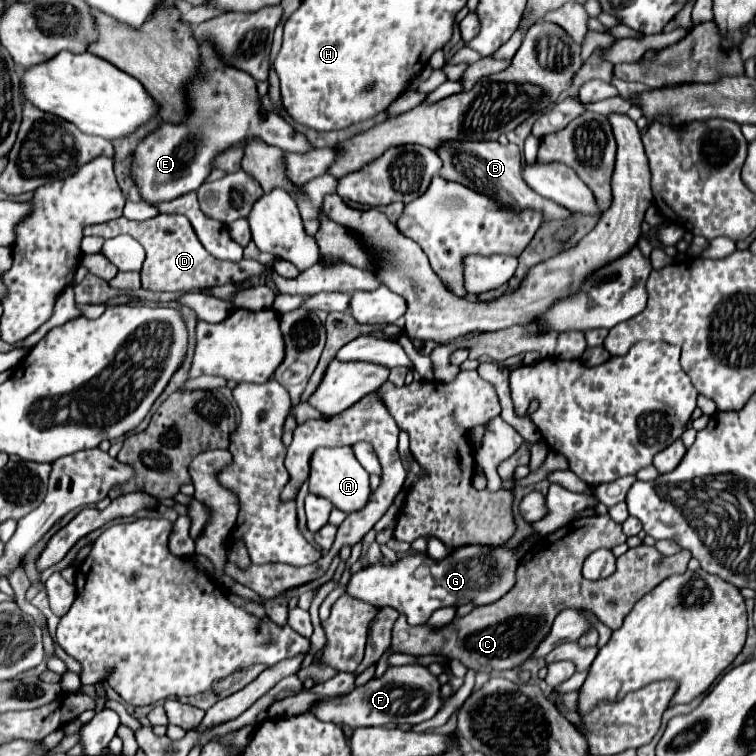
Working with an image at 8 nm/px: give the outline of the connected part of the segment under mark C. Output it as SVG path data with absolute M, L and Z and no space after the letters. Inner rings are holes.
M609 514L595 518L579 518L559 528L557 532L543 536L521 560L517 568L517 584L509 594L489 606L473 608L467 616L455 618L451 628L431 630L429 626L409 626L403 616L397 618L393 626L393 652L403 652L411 656L441 654L449 660L459 658L467 668L475 672L491 670L513 670L525 664L535 646L551 632L555 616L563 608L589 608L595 616L617 630L623 618L631 612L635 602L651 592L657 584L673 574L683 574L691 552L681 550L673 556L663 556L657 548L638 546L617 558L615 574L605 580L585 580L581 574L583 560L597 548L623 544L625 536L619 524L615 524Z

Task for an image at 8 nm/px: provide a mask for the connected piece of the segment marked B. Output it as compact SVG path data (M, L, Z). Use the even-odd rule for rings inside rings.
M443 142L443 146L437 146L437 154L443 160L439 174L445 180L453 180L463 186L469 186L481 194L487 194L487 196L503 202L503 204L511 204L517 210L535 208L535 210L543 212L545 220L565 220L571 216L563 206L535 194L525 184L525 180L521 176L521 168L523 168L521 154L515 144L503 146L499 142Z

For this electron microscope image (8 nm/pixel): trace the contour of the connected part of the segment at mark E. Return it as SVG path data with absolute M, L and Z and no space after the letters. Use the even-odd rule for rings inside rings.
M199 46L199 54L199 60L205 64L203 72L195 74L195 78L191 78L191 86L187 86L191 118L181 124L159 126L157 132L147 134L133 150L129 176L145 204L157 206L159 202L169 202L187 192L199 190L199 186L213 172L215 156L249 136L255 136L285 152L303 154L311 150L307 138L295 132L277 112L263 110L255 78L235 70L233 66L223 66L223 62L215 58L215 50L211 50L211 46Z

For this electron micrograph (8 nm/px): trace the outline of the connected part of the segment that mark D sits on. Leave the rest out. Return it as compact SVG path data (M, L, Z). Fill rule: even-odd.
M159 214L157 218L135 222L127 220L125 216L89 226L89 236L101 236L101 238L115 238L119 234L133 236L143 248L145 248L145 264L141 268L141 288L153 290L153 292L195 292L203 290L207 286L221 286L227 282L241 282L247 278L253 278L265 270L263 264L255 260L241 260L241 262L225 262L211 258L207 250L203 250L201 242L195 238L195 232L185 216L167 216Z

